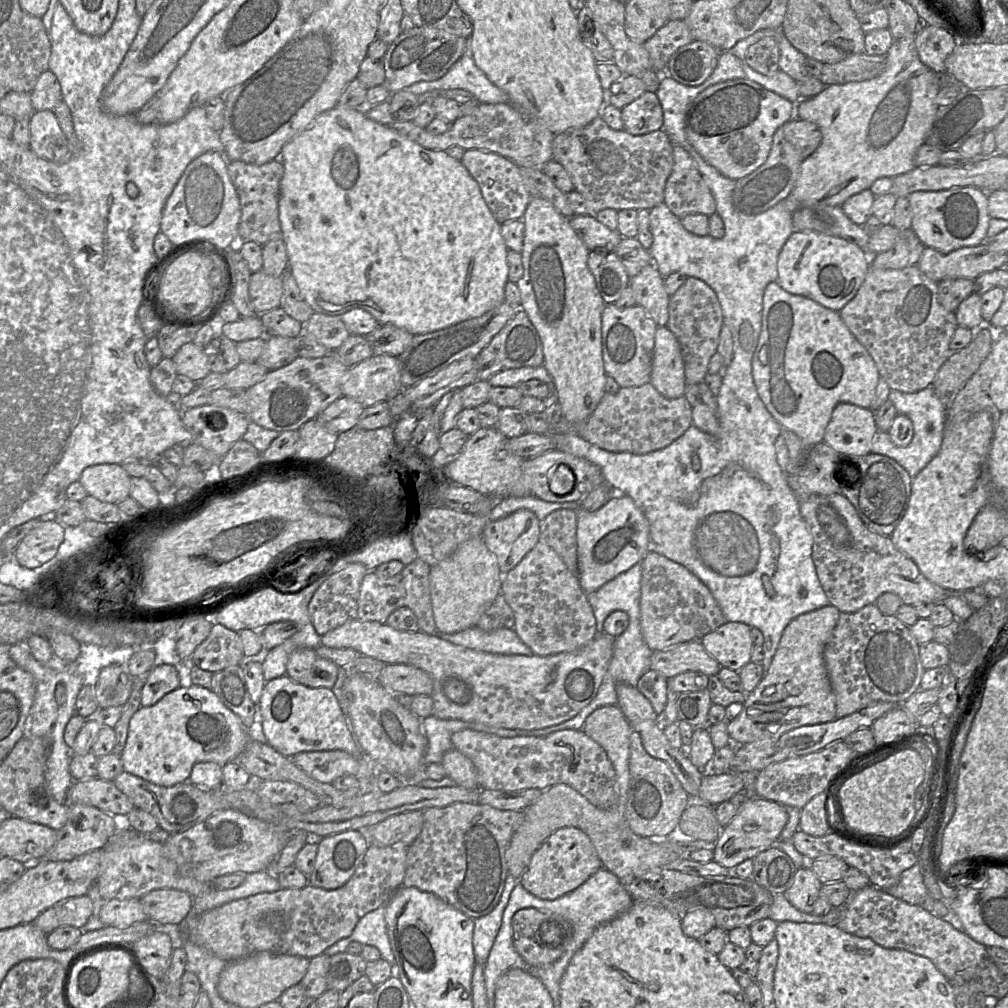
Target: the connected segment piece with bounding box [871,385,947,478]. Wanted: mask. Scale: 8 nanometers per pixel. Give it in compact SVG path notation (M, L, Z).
M931 385L916 392L891 389L888 400L893 403L899 414L910 418L913 424L913 437L907 446L897 446L890 439L888 432L877 430L873 436L871 452L893 458L914 478L940 450L947 403L935 393Z

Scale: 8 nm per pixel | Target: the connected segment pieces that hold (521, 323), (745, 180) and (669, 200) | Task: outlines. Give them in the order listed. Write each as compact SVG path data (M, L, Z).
M524 310L515 316L496 334L491 342L475 357L478 381L488 380L497 372L521 367L539 367L544 363L540 337Z
M782 125L773 135L772 146L766 161L752 173L736 180L732 196L735 208L743 214L755 215L785 199L796 183L803 160L793 145L785 138Z
M673 145L673 168L665 184L663 203L679 218L689 214L710 216L716 213L716 203L708 184L690 154L680 145Z

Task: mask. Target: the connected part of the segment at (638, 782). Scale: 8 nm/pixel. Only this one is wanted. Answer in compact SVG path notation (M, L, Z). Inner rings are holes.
M639 732L630 735L629 787L625 817L630 829L642 837L672 837L684 810L692 799L666 762L650 756L644 749Z

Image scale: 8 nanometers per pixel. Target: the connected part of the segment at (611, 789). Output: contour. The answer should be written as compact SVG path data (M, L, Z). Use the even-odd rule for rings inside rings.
M464 729L451 737L453 748L474 764L480 789L544 791L565 784L583 795L593 806L609 810L618 804L618 785L612 762L605 750L581 730L566 729L547 736L500 737Z

